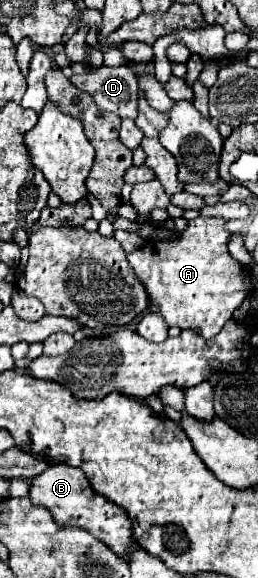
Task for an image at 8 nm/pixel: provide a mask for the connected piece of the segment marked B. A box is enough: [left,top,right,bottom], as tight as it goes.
[29,463,133,557]

